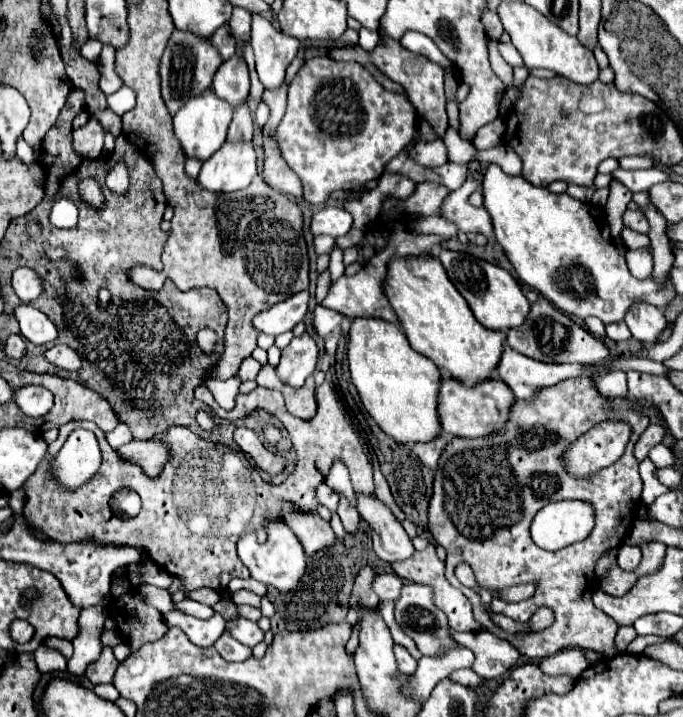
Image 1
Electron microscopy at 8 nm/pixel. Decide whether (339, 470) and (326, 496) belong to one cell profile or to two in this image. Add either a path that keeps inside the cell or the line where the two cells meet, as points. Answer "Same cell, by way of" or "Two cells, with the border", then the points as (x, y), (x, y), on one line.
Two cells, with the border (325, 482), (328, 486), (330, 486), (330, 488), (332, 488), (332, 490), (335, 493), (340, 495)

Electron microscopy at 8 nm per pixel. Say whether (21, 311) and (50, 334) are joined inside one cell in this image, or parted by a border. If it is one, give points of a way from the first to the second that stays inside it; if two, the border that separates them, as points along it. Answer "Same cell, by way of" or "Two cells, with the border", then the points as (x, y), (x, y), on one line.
Same cell, by way of (30, 332)

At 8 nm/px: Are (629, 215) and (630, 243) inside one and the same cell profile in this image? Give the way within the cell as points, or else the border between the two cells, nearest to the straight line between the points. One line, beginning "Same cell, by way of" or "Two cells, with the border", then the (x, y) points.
Two cells, with the border (625, 227), (629, 228), (630, 230), (634, 230), (634, 232), (641, 232), (642, 234), (648, 235)

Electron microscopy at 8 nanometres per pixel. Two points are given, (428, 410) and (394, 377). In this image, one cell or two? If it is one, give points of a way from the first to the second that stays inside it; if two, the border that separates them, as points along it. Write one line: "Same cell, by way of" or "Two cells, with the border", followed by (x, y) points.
Same cell, by way of (401, 404)

